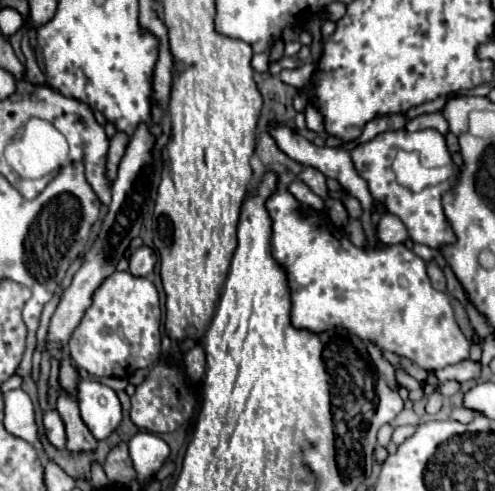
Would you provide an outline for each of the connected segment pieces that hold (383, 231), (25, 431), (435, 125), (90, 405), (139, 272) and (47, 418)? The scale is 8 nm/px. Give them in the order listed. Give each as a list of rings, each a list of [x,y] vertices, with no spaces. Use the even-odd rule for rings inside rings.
[[[384,213],[380,223],[378,223],[378,239],[386,245],[394,245],[394,243],[404,243],[408,239],[408,231],[404,227],[404,223],[392,215],[392,213]]]
[[[22,389],[15,392],[17,393],[3,394],[4,403],[6,403],[6,407],[4,407],[4,427],[12,435],[30,441],[40,451],[40,455],[44,455],[44,445],[38,439],[38,425],[36,425],[32,401]]]
[[[432,113],[432,115],[420,115],[412,121],[406,123],[406,129],[410,131],[420,131],[420,129],[436,129],[442,135],[448,133],[448,121],[442,117],[442,113]]]
[[[82,379],[78,403],[82,419],[96,439],[106,439],[122,421],[123,409],[116,391],[100,381]]]
[[[142,245],[130,257],[130,273],[136,275],[136,277],[150,275],[152,269],[154,269],[154,265],[156,265],[156,253],[150,247],[146,247],[146,245]]]
[[[50,409],[44,413],[44,431],[46,437],[50,439],[52,445],[64,447],[66,445],[66,431],[64,431],[64,421],[60,419],[56,409]]]

